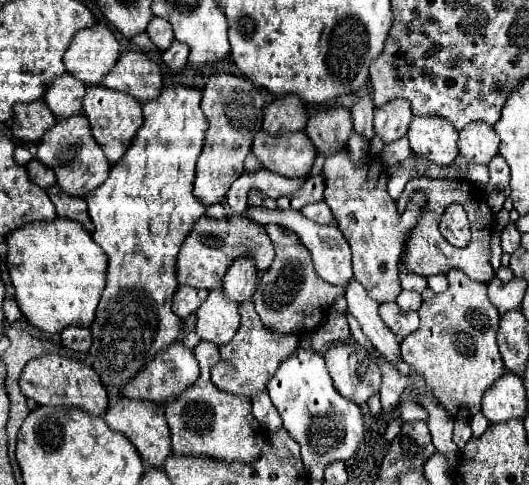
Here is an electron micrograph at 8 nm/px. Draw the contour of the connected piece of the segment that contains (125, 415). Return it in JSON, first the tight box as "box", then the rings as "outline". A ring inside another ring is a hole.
{"box":[103,396,171,468],"outline":[[[119,396],[105,410],[103,418],[109,424],[109,428],[121,432],[135,444],[143,462],[147,462],[149,466],[157,466],[157,468],[163,466],[165,458],[171,452],[171,436],[169,436],[169,426],[167,426],[161,404],[153,404],[151,400],[129,400],[127,396]]]}

